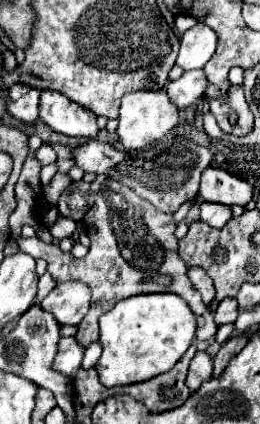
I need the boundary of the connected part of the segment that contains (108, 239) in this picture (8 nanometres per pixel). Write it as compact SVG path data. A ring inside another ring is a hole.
M98 174L90 182L90 192L94 202L84 216L84 228L90 238L90 252L84 258L78 260L72 254L62 254L58 246L44 244L40 238L16 238L22 252L34 258L44 258L48 262L48 272L56 282L80 280L90 286L92 306L84 322L80 322L80 330L76 338L80 338L84 346L98 340L100 338L98 318L106 314L122 298L142 294L142 292L174 292L182 296L192 308L192 312L198 316L196 338L210 340L216 334L216 322L210 310L206 308L206 304L202 302L200 294L192 290L192 284L188 282L188 276L186 276L186 264L184 260L178 258L178 240L174 238L174 230L176 230L174 216L156 210L150 202L136 198L134 190L130 190L128 186L122 186L120 182L104 174ZM156 272L170 276L172 284L162 286L152 282L150 278Z

